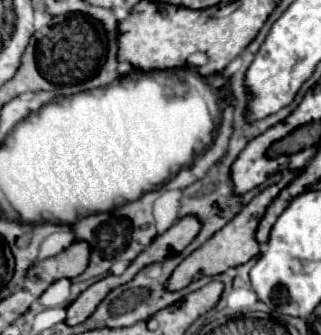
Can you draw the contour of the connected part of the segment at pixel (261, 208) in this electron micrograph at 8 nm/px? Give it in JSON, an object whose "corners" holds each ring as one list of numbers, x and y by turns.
{"corners":[[291,171,287,175,283,175,283,179,267,189,263,189,255,199,251,199,251,203,247,203,247,207,243,207,243,215,237,215,235,219,231,219,231,223,227,223,227,227,223,227,223,231,217,231,203,247,199,247,199,251,193,251,171,275,171,283,169,287,173,291,179,291,183,287,187,287,191,281,195,279,201,279,203,275,217,275,217,273,223,273,227,271,229,267,237,267,241,263,247,263,251,257,255,257,259,253,259,243,255,239,255,231,257,231,257,225,265,213,265,209,271,205,271,201,279,195,281,189,285,189,293,177,297,177,301,171]]}

